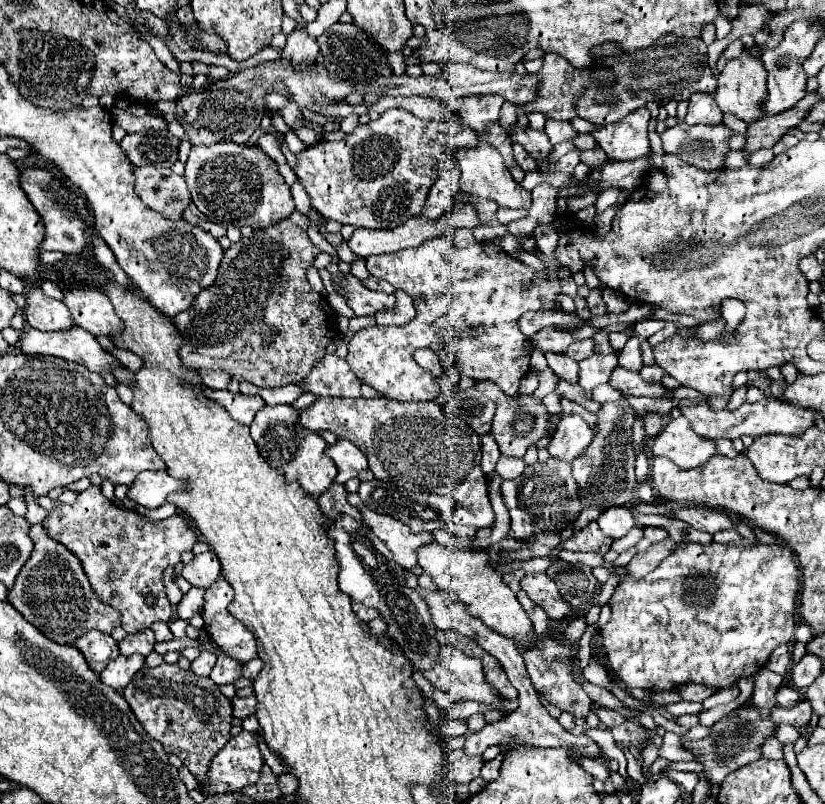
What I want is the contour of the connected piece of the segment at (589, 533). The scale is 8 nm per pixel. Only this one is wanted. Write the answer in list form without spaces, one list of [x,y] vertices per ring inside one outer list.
[[[585,528],[577,536],[567,540],[563,544],[563,548],[565,550],[575,550],[575,552],[597,552],[597,554],[605,556],[605,552],[609,552],[609,548],[611,548],[611,542],[613,540],[605,534],[601,534],[599,528],[595,528],[595,530]]]

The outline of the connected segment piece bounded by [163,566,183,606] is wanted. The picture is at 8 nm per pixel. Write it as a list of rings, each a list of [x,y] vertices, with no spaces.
[[[168,566],[163,573],[163,580],[165,584],[165,592],[172,606],[177,606],[181,601],[183,594],[181,593],[178,586],[172,581],[172,576],[170,572],[173,572],[174,568]]]

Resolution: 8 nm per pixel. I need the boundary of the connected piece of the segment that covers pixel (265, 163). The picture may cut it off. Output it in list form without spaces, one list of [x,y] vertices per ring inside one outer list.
[[[217,142],[213,146],[193,146],[189,160],[185,164],[185,180],[193,198],[193,204],[207,216],[207,220],[217,222],[221,226],[251,226],[255,230],[277,222],[279,218],[287,218],[295,212],[295,202],[289,186],[283,176],[277,172],[277,164],[257,148],[247,148],[235,142]]]

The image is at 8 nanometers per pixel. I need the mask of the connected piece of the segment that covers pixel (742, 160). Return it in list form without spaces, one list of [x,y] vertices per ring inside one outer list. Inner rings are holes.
[[[731,150],[729,158],[725,158],[725,168],[741,168],[741,166],[747,166],[747,160],[749,160],[749,154],[745,152],[737,152],[737,150]]]

